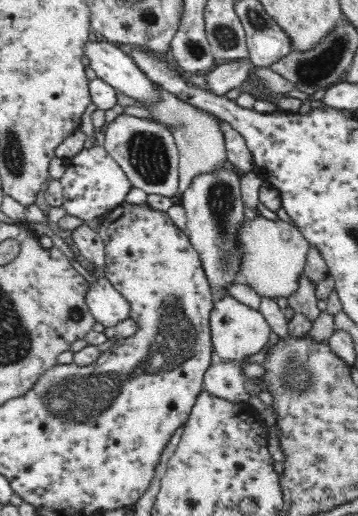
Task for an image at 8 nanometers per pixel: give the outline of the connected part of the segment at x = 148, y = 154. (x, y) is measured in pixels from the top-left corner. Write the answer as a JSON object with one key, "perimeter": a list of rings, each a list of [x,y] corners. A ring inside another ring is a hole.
{"perimeter":[[[124,113],[107,124],[104,134],[105,142],[101,145],[109,153],[109,156],[119,163],[133,188],[138,188],[147,195],[157,194],[170,199],[177,195],[179,153],[172,132],[151,120]]]}

